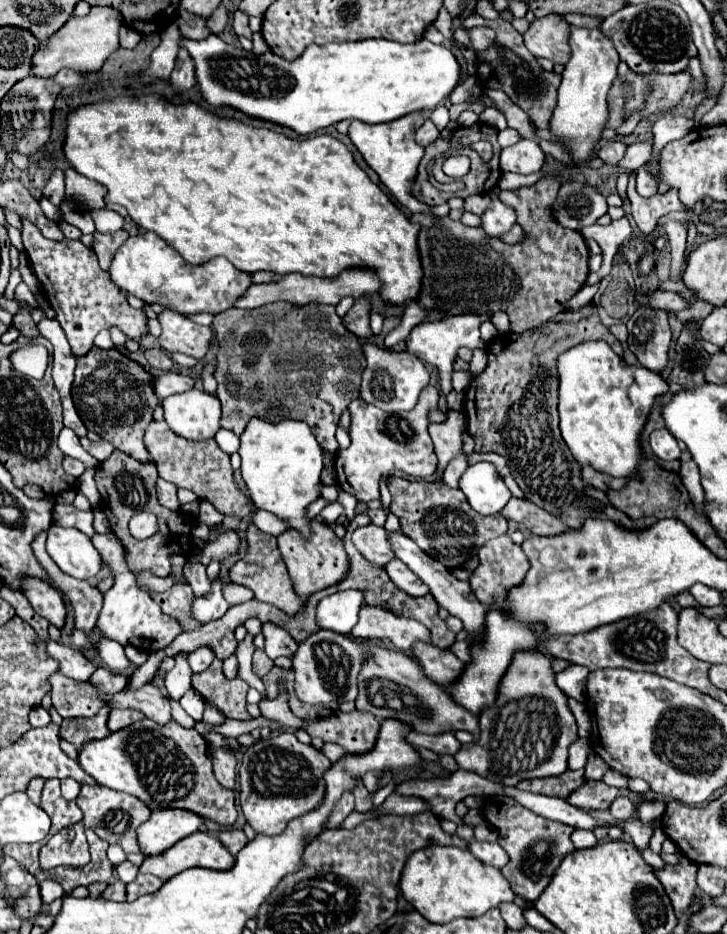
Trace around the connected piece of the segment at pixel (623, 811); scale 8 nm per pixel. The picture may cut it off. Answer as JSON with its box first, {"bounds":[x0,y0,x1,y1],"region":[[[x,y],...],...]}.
{"bounds":[609,797,635,821],"region":[[[619,797],[619,799],[615,799],[615,801],[613,801],[613,805],[609,807],[609,811],[611,811],[611,815],[613,815],[615,819],[625,821],[625,819],[633,817],[633,813],[635,813],[635,805],[633,805],[629,799]]]}

